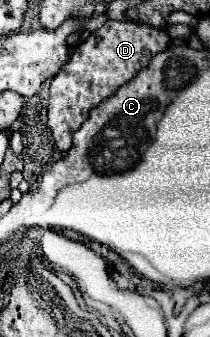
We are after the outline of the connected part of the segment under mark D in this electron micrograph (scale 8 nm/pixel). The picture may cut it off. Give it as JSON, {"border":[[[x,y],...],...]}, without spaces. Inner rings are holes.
{"border":[[[106,20],[98,30],[94,30],[86,40],[82,40],[70,60],[64,64],[64,68],[52,78],[50,84],[50,98],[48,98],[48,126],[52,130],[54,142],[58,146],[60,152],[70,150],[72,146],[72,134],[78,126],[82,126],[82,122],[88,118],[88,112],[98,106],[106,96],[110,96],[116,88],[120,88],[122,84],[126,84],[128,80],[134,78],[134,74],[142,68],[148,66],[148,62],[158,54],[164,52],[170,44],[170,36],[166,30],[162,28],[154,28],[148,24],[134,24],[134,22],[118,22],[118,20]]]}

